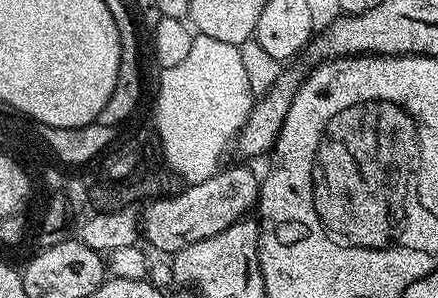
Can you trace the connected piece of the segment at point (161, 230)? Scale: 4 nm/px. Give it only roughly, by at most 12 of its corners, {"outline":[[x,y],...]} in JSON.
{"outline":[[222,168],[153,199],[140,234],[167,256],[232,228],[259,175]]}

